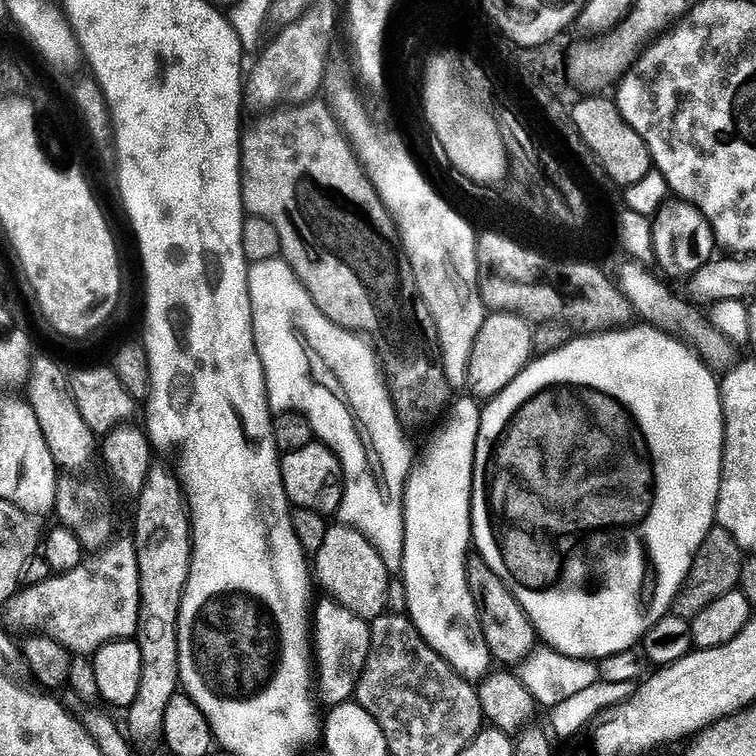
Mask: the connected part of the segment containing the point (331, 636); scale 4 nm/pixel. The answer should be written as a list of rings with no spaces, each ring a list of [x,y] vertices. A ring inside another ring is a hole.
[[[326,600],[314,612],[314,656],[318,684],[324,690],[323,700],[328,706],[347,703],[356,692],[357,682],[364,672],[372,646],[371,631],[362,627],[361,621],[341,605]]]

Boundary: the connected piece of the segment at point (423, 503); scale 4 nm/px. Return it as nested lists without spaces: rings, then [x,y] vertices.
[[[464,394],[461,400],[453,399],[447,409],[449,420],[432,440],[432,448],[417,459],[406,480],[404,492],[404,552],[401,578],[404,578],[406,609],[409,620],[420,631],[422,638],[452,667],[459,676],[469,682],[480,682],[488,676],[489,650],[479,625],[478,610],[474,598],[467,590],[464,558],[473,547],[472,542],[472,479],[476,465],[476,443],[480,429],[481,401]]]

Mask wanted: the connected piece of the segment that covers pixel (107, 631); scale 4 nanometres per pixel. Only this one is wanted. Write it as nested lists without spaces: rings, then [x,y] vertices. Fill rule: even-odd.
[[[131,539],[119,540],[69,572],[53,575],[53,580],[36,582],[36,592],[32,592],[32,600],[28,600],[28,608],[40,608],[40,612],[32,612],[36,630],[47,634],[73,654],[94,654],[104,644],[131,640],[137,635],[140,606],[138,558]]]

